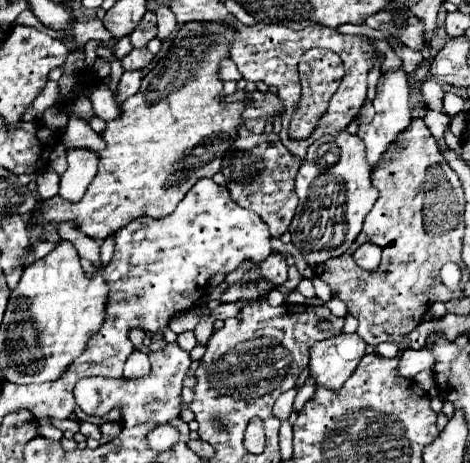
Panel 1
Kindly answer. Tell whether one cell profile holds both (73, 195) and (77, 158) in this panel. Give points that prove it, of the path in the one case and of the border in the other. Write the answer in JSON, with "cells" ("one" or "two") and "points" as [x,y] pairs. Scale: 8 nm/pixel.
{"cells":"one","points":[[74,177]]}

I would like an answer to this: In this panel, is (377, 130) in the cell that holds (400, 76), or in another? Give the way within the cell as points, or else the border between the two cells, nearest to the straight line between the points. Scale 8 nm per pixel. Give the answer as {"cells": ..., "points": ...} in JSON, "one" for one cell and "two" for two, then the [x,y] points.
{"cells":"one","points":[[388,121]]}

